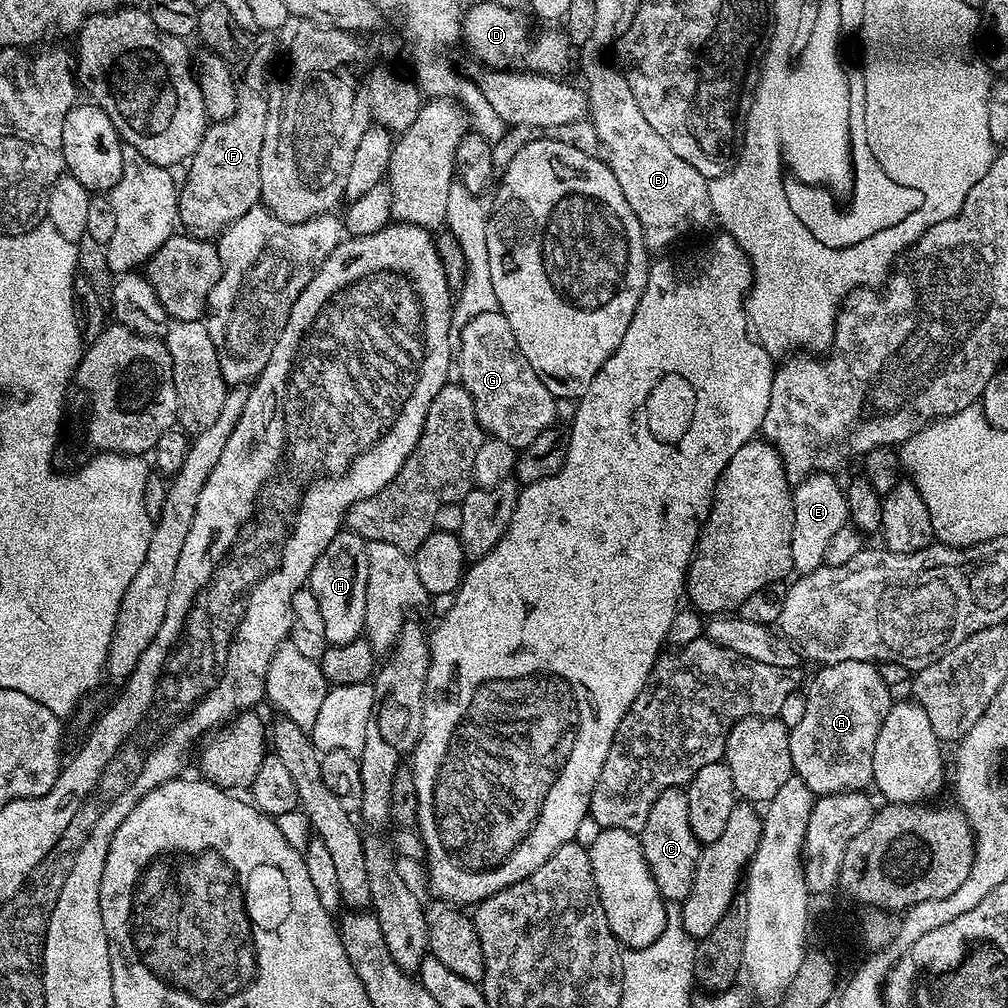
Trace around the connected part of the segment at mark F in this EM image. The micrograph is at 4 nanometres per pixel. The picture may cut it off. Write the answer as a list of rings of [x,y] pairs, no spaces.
[[[261,35],[243,61],[244,69],[236,76],[236,109],[230,118],[215,121],[204,131],[198,150],[187,165],[188,177],[178,192],[178,224],[185,233],[196,238],[216,238],[225,228],[229,228],[242,214],[261,203],[260,199],[260,159],[262,158],[262,138],[266,134],[268,117],[268,93],[266,85],[270,80],[270,69],[278,56],[278,40],[275,35]]]

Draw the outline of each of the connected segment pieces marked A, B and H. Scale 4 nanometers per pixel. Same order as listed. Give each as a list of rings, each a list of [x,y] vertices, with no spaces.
[[[843,660],[837,664],[825,664],[819,669],[821,672],[812,680],[812,685],[806,688],[806,715],[798,726],[790,729],[790,758],[792,759],[792,770],[795,775],[806,782],[806,786],[817,796],[829,796],[835,792],[859,792],[867,789],[872,784],[872,767],[874,766],[874,742],[878,742],[878,730],[882,730],[882,722],[886,718],[889,708],[894,703],[891,696],[890,686],[882,678],[879,667],[875,663],[866,660]]]
[[[584,56],[580,60],[584,67],[584,80],[588,99],[588,109],[594,130],[600,139],[603,155],[606,157],[608,169],[618,178],[618,186],[622,186],[622,194],[633,203],[634,218],[638,218],[638,226],[642,226],[642,238],[649,253],[660,254],[663,248],[668,248],[672,240],[668,237],[668,219],[677,216],[684,225],[680,232],[688,236],[691,232],[700,232],[709,223],[713,223],[710,194],[708,193],[709,181],[690,162],[686,162],[674,154],[674,150],[666,144],[666,138],[646,120],[642,114],[642,106],[638,106],[638,98],[634,98],[634,90],[630,90],[630,82],[624,80],[624,74],[619,67],[611,63],[603,64],[596,56]]]
[[[341,530],[320,549],[312,569],[308,571],[307,587],[311,588],[326,625],[329,645],[348,644],[361,639],[366,618],[366,542],[356,532]]]

